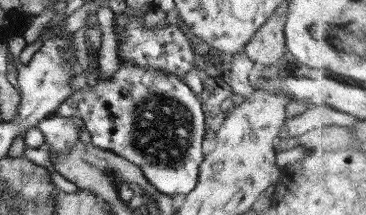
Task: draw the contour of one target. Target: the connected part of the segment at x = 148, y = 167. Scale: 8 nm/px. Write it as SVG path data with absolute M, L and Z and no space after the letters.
M118 57L118 69L112 73L111 77L100 80L99 71L97 71L96 84L92 85L91 89L81 88L79 90L74 90L54 111L54 115L60 117L77 117L82 120L86 131L90 138L90 142L94 147L108 150L114 155L123 157L126 161L129 161L132 165L139 169L142 176L148 181L150 185L156 191L163 193L164 195L174 196L174 195L186 195L194 186L197 180L198 167L200 162L203 160L203 153L200 151L200 142L203 134L205 133L205 123L202 111L200 110L200 104L196 95L184 84L184 82L177 77L167 76L164 72L160 70L155 70L154 68L143 68L142 66L133 66L131 63L124 61L122 58Z

